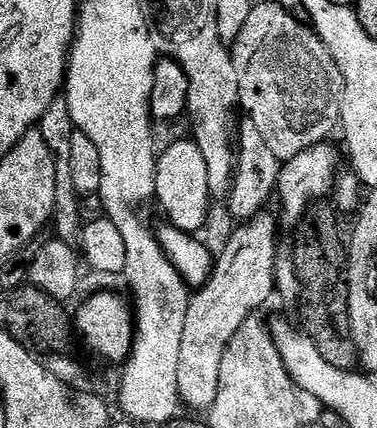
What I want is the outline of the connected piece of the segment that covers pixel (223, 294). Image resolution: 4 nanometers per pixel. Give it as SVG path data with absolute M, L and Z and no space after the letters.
M262 211L256 217L244 224L245 229L237 229L229 237L221 257L216 258L213 271L209 280L200 286L190 296L187 307L187 320L183 327L182 346L179 349L178 380L182 402L189 408L201 412L208 411L218 395L219 366L223 361L223 354L231 339L235 337L235 331L243 327L243 323L249 317L254 316L269 300L275 297L276 267L279 260L277 253L277 221L269 214Z

